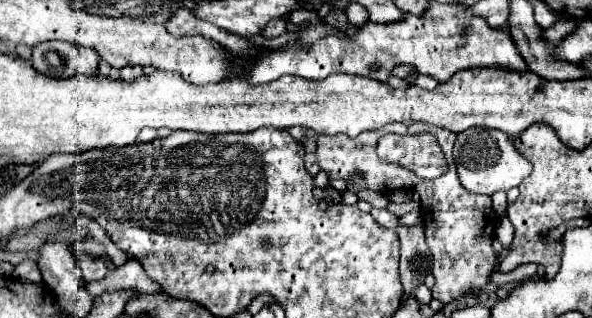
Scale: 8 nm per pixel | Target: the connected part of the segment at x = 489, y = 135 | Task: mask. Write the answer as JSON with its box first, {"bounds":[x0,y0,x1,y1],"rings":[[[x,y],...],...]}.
{"bounds":[454,127,532,195],"rings":[[[472,127],[458,133],[454,143],[454,161],[462,185],[472,193],[484,195],[494,195],[496,191],[508,191],[512,187],[518,187],[532,173],[532,165],[516,151],[510,137],[502,135],[502,131],[486,127]]]}

